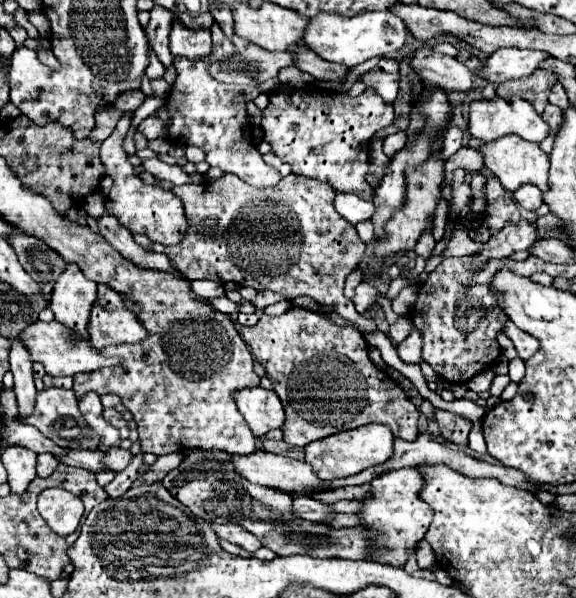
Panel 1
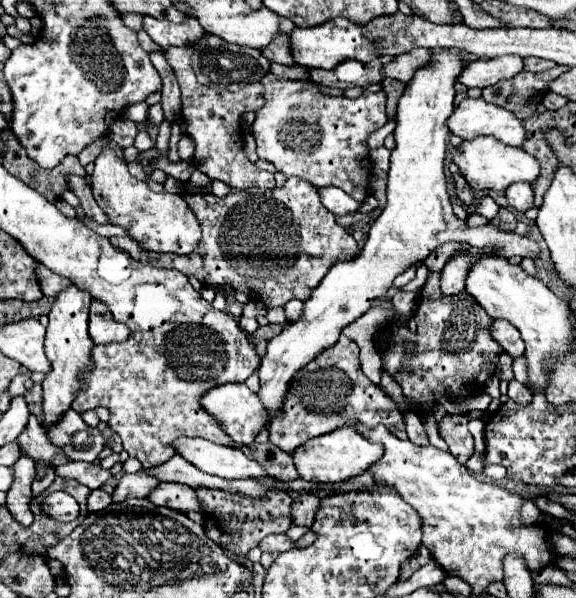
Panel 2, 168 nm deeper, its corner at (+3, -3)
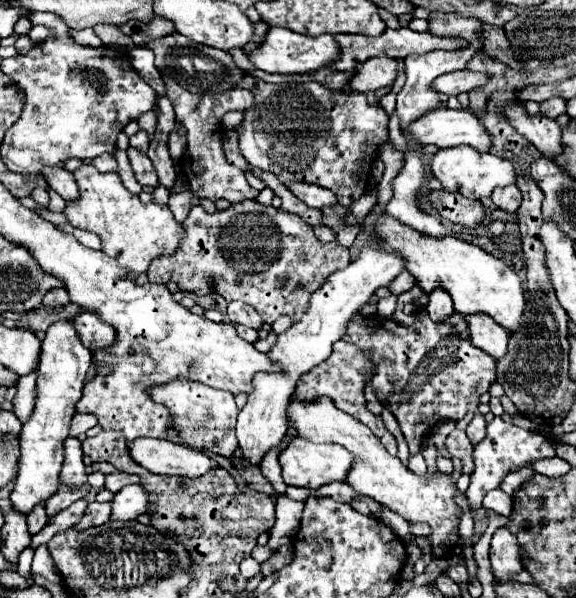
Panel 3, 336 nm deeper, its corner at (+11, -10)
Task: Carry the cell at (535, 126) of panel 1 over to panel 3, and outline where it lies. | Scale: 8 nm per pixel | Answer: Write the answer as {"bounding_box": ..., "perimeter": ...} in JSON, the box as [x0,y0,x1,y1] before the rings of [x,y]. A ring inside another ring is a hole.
{"bounding_box":[409,107,493,151],"perimeter":[[[439,107],[429,115],[417,119],[409,133],[417,139],[417,143],[433,143],[441,149],[471,145],[477,151],[491,151],[493,139],[485,131],[485,125],[469,111],[469,109],[449,109]]]}

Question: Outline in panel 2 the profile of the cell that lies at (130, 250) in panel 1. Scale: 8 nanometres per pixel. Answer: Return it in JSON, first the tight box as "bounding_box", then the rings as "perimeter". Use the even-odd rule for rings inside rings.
{"bounding_box":[69,176,109,224],"perimeter":[[[69,176],[69,190],[79,198],[81,208],[85,210],[85,214],[89,218],[93,218],[99,224],[109,224],[109,218],[105,216],[105,212],[93,200],[91,188],[89,188],[89,184],[87,184],[87,180],[83,176]]]}

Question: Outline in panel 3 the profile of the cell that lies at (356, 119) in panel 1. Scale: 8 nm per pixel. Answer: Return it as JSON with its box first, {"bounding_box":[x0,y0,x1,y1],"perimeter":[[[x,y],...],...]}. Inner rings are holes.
{"bounding_box":[239,75,389,207],"perimeter":[[[247,75],[239,87],[253,91],[255,107],[245,113],[239,131],[239,149],[249,165],[271,171],[283,185],[291,181],[321,185],[335,193],[339,205],[349,207],[357,201],[367,187],[367,177],[371,163],[377,157],[377,147],[389,139],[387,123],[389,117],[379,103],[369,101],[365,93],[345,95],[343,91],[329,91],[319,83],[299,83],[299,85],[275,85],[265,83],[257,77]]]}

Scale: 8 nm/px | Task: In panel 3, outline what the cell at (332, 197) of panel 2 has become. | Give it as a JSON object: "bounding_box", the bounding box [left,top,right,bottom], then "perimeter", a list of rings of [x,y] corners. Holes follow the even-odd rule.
{"bounding_box":[287,183,337,209],"perimeter":[[[289,183],[287,185],[293,195],[297,199],[301,199],[307,207],[315,207],[315,209],[323,209],[323,207],[331,207],[337,205],[337,199],[333,195],[333,191],[323,189],[319,185],[309,185],[309,183]]]}

